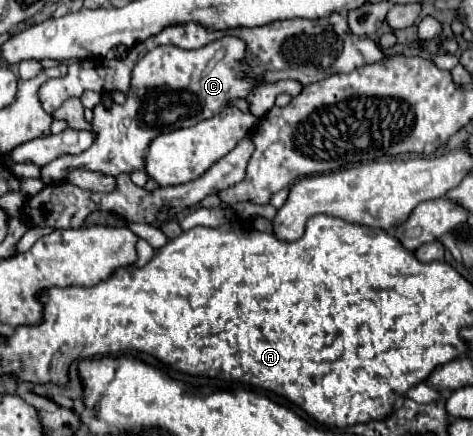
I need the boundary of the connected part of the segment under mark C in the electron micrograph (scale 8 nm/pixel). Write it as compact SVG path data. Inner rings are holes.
M225 36L199 50L157 46L133 68L125 104L103 106L103 102L99 102L93 108L93 146L79 156L55 158L41 168L41 180L45 184L51 184L51 180L61 182L67 172L77 168L105 176L145 172L145 152L149 148L149 140L165 132L189 128L219 114L229 102L249 96L259 82L261 76L253 76L253 72L245 68L245 44L241 44L235 36Z

